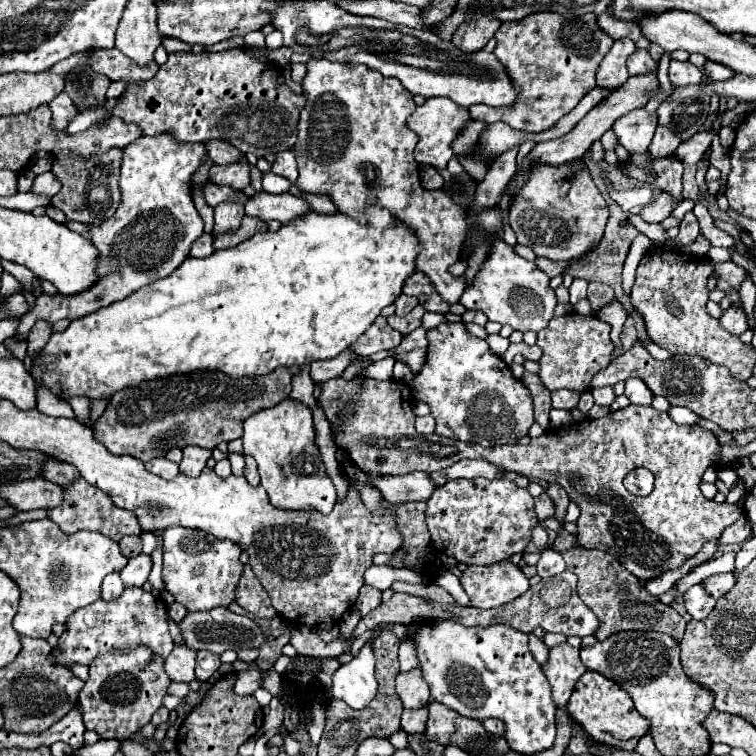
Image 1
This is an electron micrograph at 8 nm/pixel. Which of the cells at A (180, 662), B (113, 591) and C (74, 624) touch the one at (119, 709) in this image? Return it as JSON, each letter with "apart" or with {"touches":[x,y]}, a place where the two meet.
{"A":{"touches":[165,671]},"B":"apart","C":{"touches":[128,651]}}

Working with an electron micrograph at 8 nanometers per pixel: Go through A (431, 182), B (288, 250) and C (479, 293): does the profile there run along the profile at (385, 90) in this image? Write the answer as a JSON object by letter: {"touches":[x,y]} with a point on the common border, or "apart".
{"A":{"touches":[422,184]},"B":{"touches":[392,215]},"C":{"touches":[462,294]}}

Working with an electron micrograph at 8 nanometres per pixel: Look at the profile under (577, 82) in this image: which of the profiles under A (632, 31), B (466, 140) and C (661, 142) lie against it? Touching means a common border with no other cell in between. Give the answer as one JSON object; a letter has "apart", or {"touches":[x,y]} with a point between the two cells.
{"A":{"touches":[603,30]},"B":{"touches":[480,119]},"C":"apart"}

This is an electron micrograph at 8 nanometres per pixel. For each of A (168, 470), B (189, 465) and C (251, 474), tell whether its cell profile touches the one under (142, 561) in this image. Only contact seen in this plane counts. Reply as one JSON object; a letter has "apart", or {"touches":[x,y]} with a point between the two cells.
{"A":"apart","B":"apart","C":"apart"}

